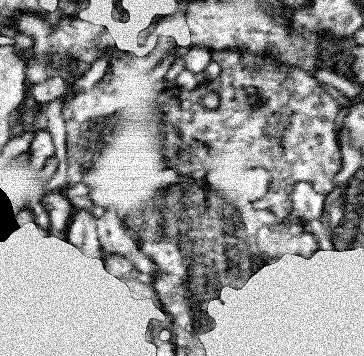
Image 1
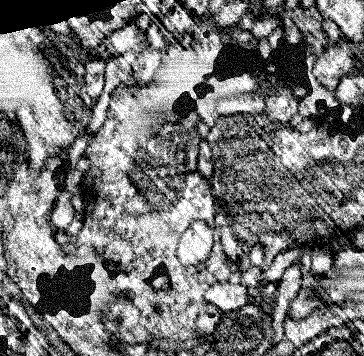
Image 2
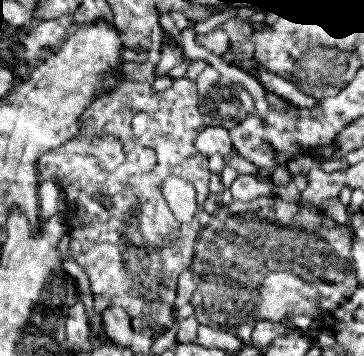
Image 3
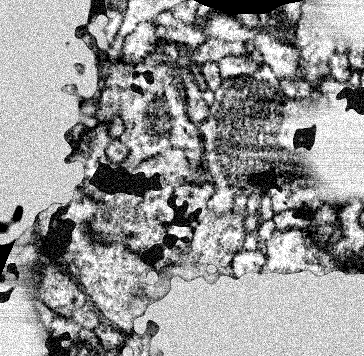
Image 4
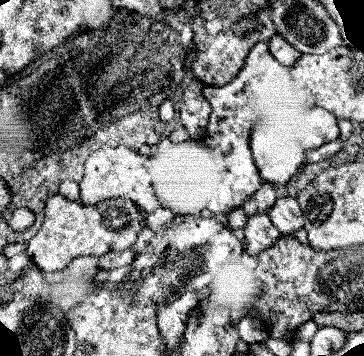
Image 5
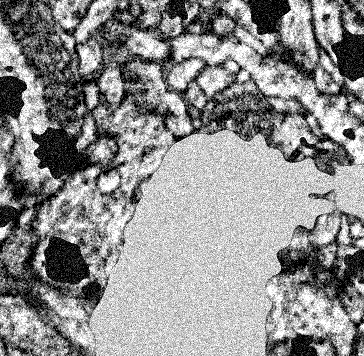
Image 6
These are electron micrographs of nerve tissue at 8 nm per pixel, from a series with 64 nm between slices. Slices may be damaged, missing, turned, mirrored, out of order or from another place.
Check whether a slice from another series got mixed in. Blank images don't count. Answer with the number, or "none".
5

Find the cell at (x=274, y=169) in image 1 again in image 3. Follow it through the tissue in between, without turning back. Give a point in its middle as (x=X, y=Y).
(x=127, y=249)

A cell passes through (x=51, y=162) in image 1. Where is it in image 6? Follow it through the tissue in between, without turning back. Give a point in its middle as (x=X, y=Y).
(x=172, y=25)

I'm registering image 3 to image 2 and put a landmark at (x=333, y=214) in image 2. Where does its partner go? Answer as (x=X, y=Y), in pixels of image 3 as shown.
(x=317, y=225)

